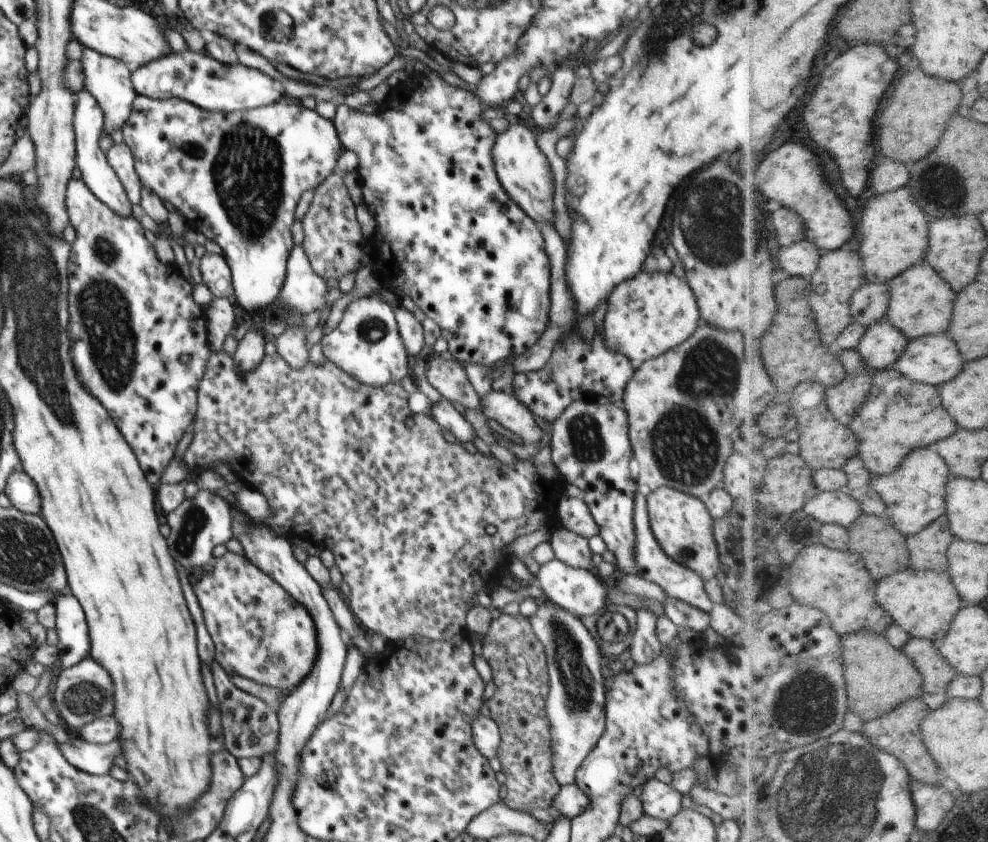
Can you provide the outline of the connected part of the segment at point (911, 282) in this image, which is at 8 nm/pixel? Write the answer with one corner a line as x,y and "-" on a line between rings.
931,263
916,265
890,282
893,301
886,318
903,330
913,341
925,336
947,333
953,323
959,293

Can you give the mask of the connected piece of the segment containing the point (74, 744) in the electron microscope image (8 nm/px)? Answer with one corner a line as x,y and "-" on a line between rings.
71,732
69,742
57,743
64,758
77,769
83,769
91,775
108,775
114,758
122,754
120,744
114,742
101,745
89,743
77,733

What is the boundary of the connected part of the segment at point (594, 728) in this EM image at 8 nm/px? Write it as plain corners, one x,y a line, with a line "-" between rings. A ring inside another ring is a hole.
538,602
536,613
529,618
530,624
543,644
547,658
549,674
549,693
545,702
546,716
551,730
551,763
553,775
561,785
571,785
575,782
575,774
584,759
590,754
605,729
605,678
600,669
604,665
604,655
601,653
595,639
586,625
571,612
558,606
546,606

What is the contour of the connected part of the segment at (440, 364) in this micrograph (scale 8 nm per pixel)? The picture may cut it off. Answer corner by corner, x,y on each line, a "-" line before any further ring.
434,354
427,361
427,381
441,396
452,403
463,404
465,408
481,411
481,398
471,387
463,364
450,354

